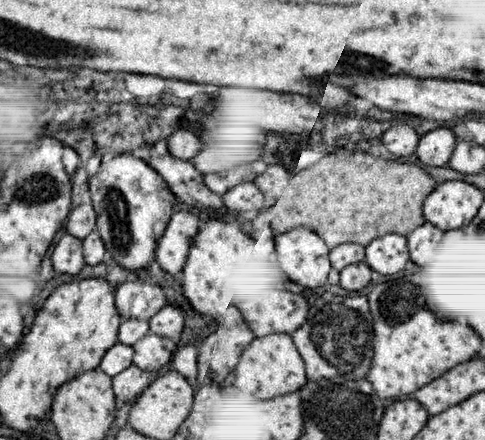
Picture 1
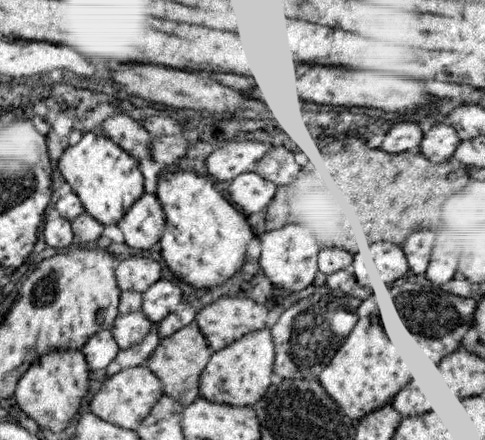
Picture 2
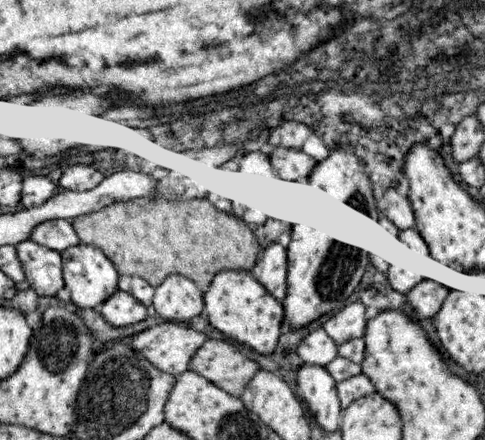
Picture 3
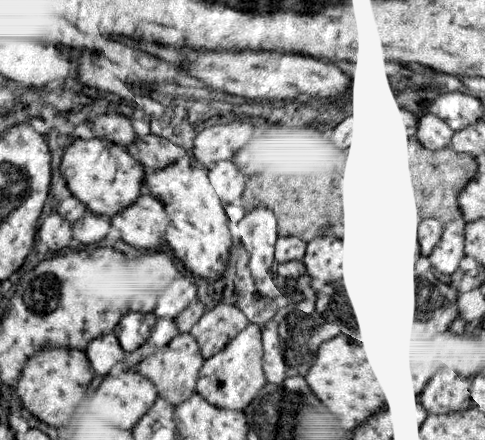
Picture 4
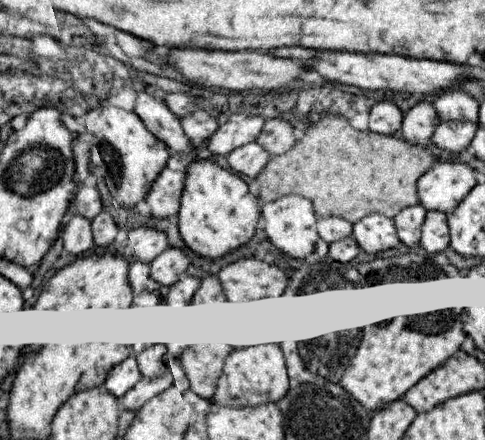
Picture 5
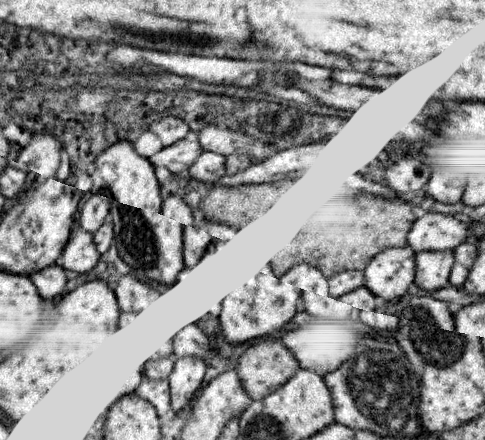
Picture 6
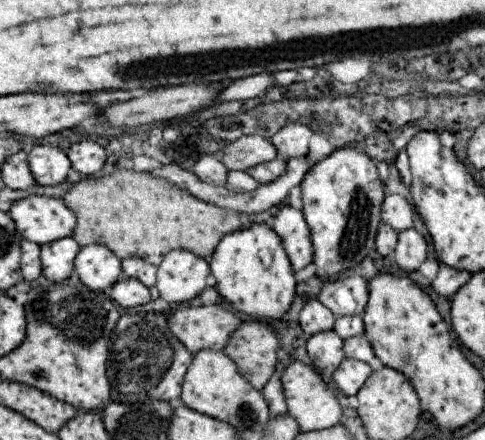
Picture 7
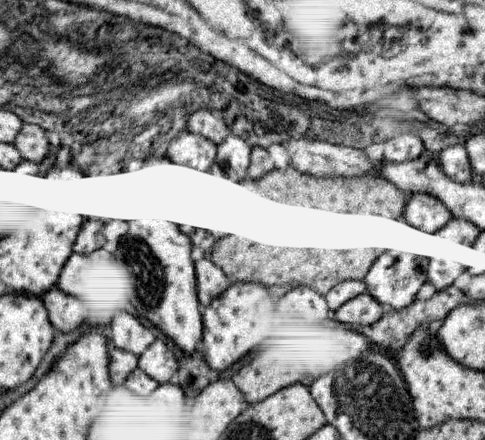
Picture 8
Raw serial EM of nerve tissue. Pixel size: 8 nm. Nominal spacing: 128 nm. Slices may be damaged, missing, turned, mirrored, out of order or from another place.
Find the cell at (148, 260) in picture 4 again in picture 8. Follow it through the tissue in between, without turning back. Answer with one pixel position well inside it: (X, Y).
(127, 334)

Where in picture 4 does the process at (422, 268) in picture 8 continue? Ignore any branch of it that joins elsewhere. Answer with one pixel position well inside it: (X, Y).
(325, 260)

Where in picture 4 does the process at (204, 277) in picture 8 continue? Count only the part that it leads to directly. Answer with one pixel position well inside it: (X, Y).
(142, 224)

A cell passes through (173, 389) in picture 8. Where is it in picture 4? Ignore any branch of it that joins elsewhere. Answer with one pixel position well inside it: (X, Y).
(133, 331)

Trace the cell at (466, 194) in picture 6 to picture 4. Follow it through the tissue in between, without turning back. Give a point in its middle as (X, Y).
(475, 140)

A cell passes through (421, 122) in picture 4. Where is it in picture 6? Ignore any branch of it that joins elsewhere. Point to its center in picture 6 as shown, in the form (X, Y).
(447, 186)

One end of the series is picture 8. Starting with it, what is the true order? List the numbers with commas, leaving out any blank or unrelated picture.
8, 3, 6, 7, 1, 5, 2, 4

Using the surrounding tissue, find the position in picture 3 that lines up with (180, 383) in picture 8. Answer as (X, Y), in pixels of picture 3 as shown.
(298, 373)

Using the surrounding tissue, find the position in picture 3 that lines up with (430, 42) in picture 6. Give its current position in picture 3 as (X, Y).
(37, 43)

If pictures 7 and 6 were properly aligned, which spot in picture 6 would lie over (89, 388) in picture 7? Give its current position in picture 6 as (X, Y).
(426, 410)

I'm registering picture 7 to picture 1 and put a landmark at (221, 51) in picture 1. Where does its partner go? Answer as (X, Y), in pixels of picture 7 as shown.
(259, 39)

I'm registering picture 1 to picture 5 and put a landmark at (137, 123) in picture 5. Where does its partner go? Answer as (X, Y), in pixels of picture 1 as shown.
(138, 162)

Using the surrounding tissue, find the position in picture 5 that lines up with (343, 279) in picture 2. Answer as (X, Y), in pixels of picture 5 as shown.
(341, 243)

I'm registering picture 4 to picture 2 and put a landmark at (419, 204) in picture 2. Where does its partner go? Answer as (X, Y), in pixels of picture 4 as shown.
(426, 195)

